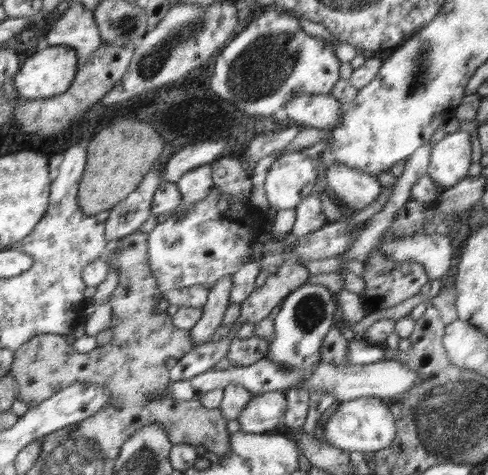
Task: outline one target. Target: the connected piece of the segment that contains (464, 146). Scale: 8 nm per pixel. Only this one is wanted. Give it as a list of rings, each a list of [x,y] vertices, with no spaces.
[[[462,129],[449,133],[433,146],[427,175],[441,188],[450,188],[467,176],[471,159],[470,133]]]

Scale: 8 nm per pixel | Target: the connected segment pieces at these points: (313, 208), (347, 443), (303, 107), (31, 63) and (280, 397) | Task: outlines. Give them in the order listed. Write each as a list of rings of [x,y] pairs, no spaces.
[[[318,194],[307,196],[295,208],[296,218],[291,234],[296,238],[302,238],[315,230],[318,230],[326,221],[324,217],[322,199]]]
[[[362,397],[343,402],[330,416],[325,427],[328,444],[359,454],[369,454],[386,448],[395,437],[395,418],[383,399]]]
[[[298,93],[282,108],[281,116],[290,123],[306,127],[334,130],[339,124],[339,115],[344,107],[331,95],[308,95]]]
[[[48,46],[46,50],[37,51],[30,56],[13,76],[14,87],[22,99],[46,99],[68,91],[78,74],[79,54],[76,49],[66,46]]]
[[[283,391],[253,395],[239,414],[240,431],[250,434],[271,432],[282,421],[286,409]]]

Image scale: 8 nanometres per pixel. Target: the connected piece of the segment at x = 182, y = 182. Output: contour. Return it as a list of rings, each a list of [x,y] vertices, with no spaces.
[[[211,163],[186,172],[175,184],[187,206],[202,200],[214,187]]]

